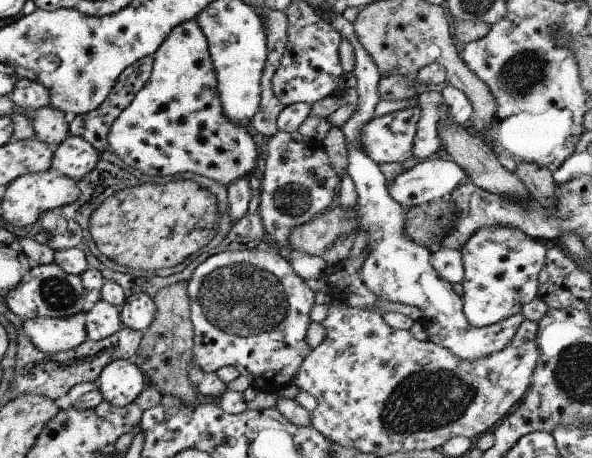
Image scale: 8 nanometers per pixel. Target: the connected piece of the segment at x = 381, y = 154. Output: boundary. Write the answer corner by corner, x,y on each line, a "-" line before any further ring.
415,105
371,118
360,131
363,153
378,164
403,162
411,155
420,109

